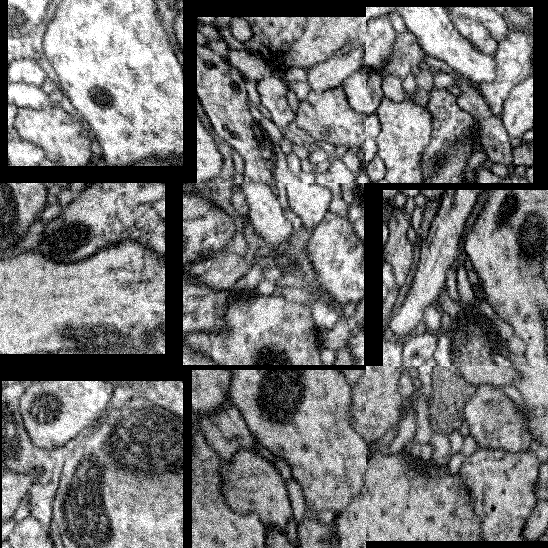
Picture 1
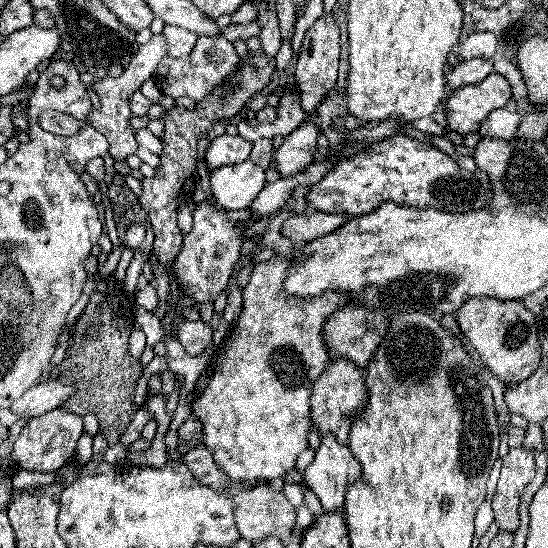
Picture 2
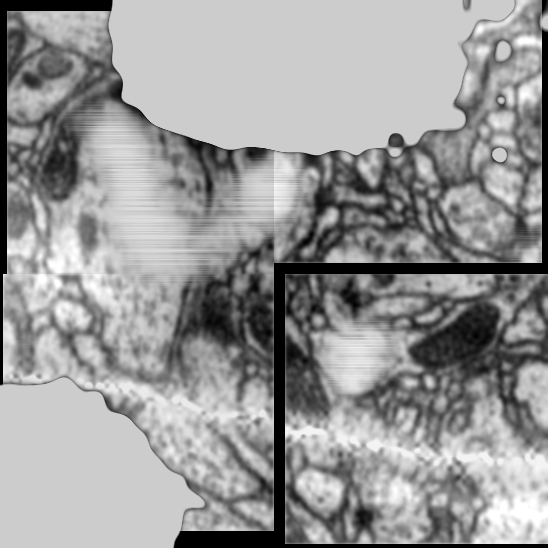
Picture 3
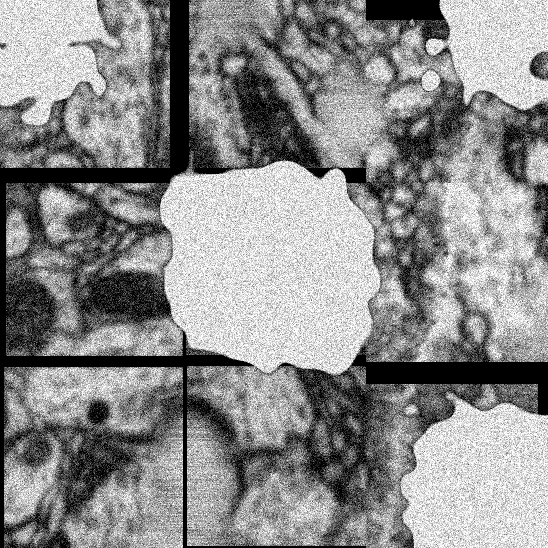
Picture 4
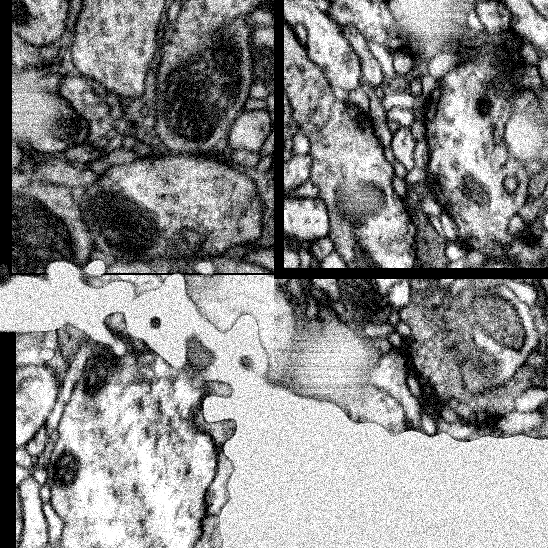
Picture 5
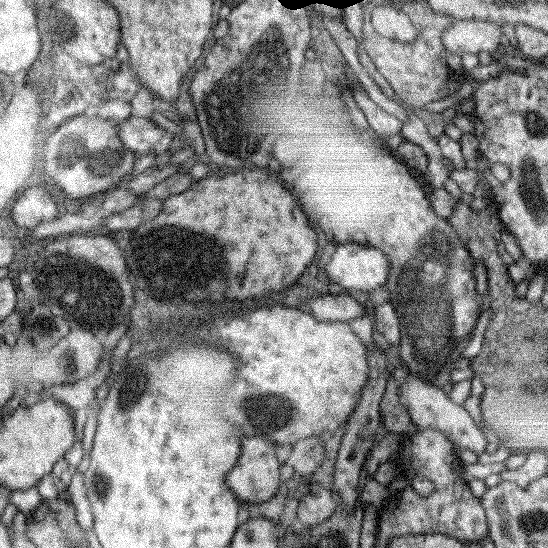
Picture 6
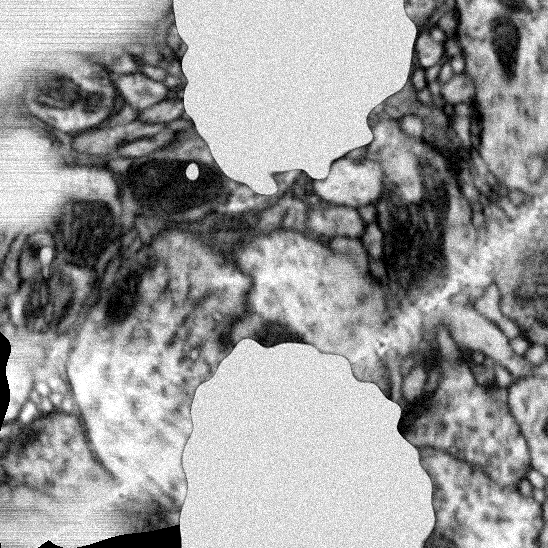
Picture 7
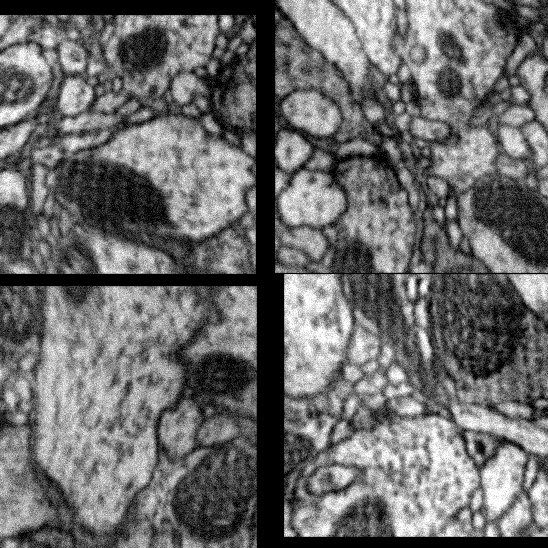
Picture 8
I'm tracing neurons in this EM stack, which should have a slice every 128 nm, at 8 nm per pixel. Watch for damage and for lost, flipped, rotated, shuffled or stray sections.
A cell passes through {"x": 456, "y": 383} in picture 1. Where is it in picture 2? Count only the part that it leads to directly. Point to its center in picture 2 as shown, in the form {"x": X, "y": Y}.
{"x": 96, "y": 359}

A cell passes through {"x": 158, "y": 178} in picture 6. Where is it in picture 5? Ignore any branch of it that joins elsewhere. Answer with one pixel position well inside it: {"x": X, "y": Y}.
{"x": 84, "y": 153}

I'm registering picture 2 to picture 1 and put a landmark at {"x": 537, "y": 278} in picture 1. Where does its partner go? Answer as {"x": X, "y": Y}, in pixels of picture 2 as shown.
{"x": 41, "y": 271}

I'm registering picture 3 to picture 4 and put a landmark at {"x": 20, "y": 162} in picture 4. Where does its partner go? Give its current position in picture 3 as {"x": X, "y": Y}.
{"x": 34, "y": 303}

